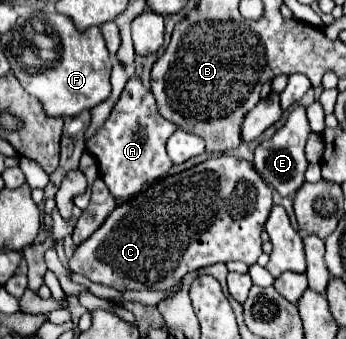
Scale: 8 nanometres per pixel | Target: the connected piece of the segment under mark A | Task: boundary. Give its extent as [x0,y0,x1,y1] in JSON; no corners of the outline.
[87,76,177,202]

